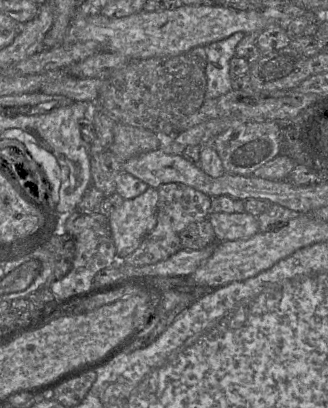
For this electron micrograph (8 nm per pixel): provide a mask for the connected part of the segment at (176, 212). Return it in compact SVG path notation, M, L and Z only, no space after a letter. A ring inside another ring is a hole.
M167 183L158 187L157 222L139 247L120 260L132 266L145 266L163 261L182 249L180 233L190 224L207 219L212 198L182 183Z

